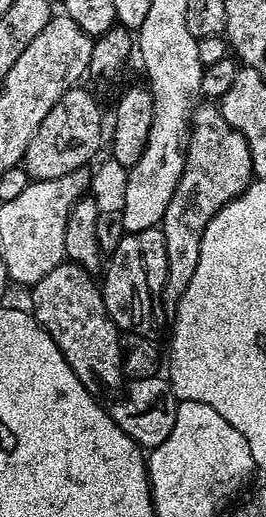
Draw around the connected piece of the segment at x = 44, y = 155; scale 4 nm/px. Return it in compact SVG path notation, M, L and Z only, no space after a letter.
M81 89L68 90L57 101L55 108L47 112L43 124L39 124L23 159L30 179L58 178L70 174L72 170L88 167L88 162L96 156L101 146L101 106L93 99L91 91Z

